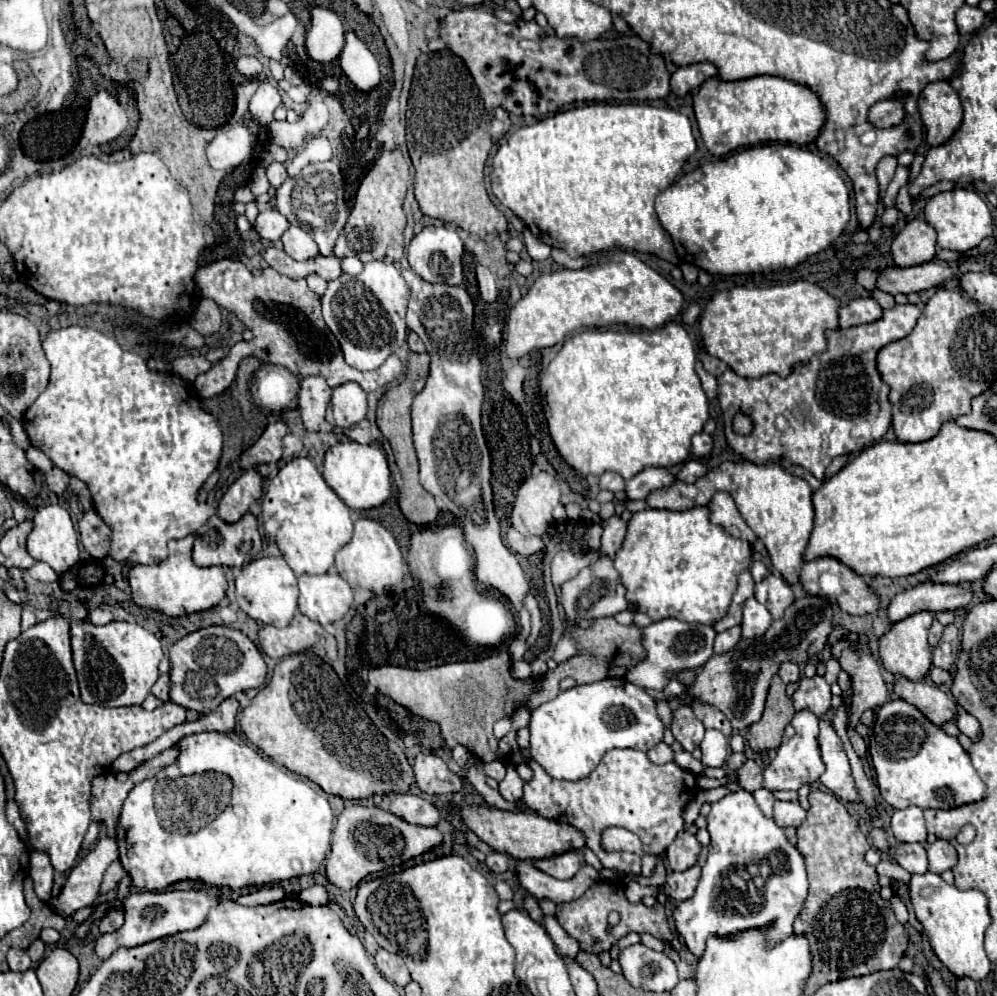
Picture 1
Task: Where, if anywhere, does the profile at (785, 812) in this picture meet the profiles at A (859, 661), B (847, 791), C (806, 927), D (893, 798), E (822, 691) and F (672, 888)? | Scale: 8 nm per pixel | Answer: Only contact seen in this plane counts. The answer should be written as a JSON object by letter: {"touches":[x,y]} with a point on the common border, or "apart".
{"A":"apart","B":"apart","C":{"touches":[803,820]},"D":"apart","E":"apart","F":"apart"}

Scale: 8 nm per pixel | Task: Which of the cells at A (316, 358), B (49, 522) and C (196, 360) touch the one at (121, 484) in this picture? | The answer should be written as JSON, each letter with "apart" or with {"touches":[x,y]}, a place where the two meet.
{"A":{"touches":[196,391]},"B":"apart","C":{"touches":[182,379]}}

